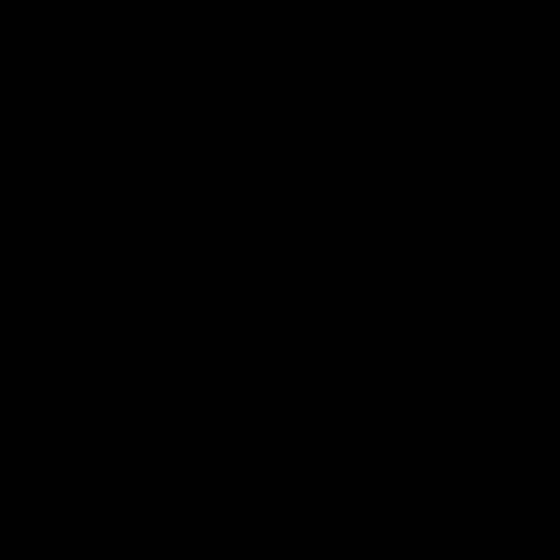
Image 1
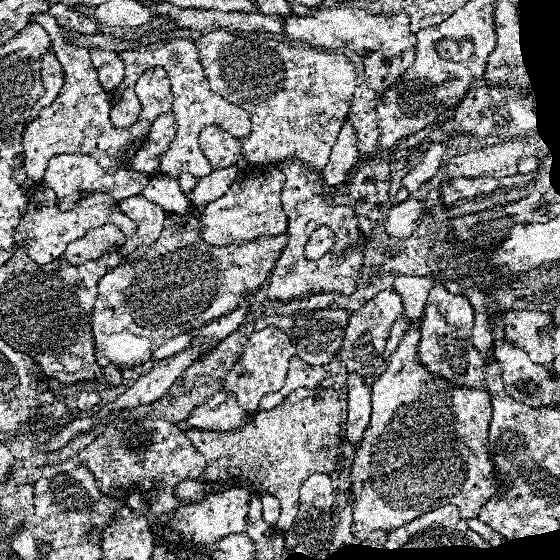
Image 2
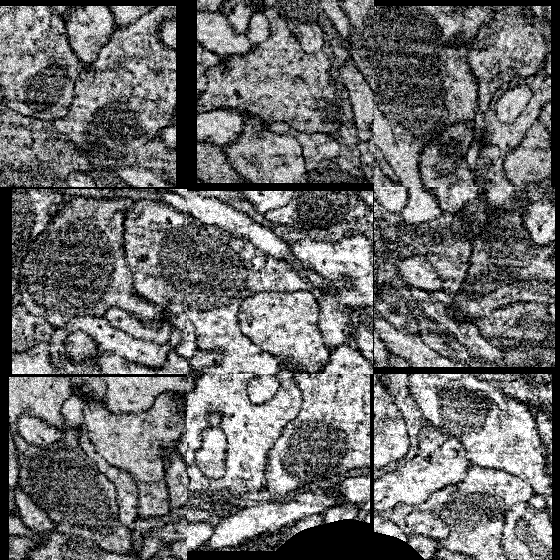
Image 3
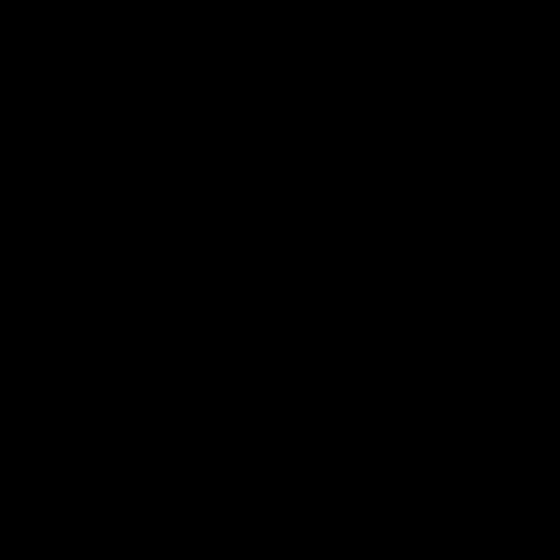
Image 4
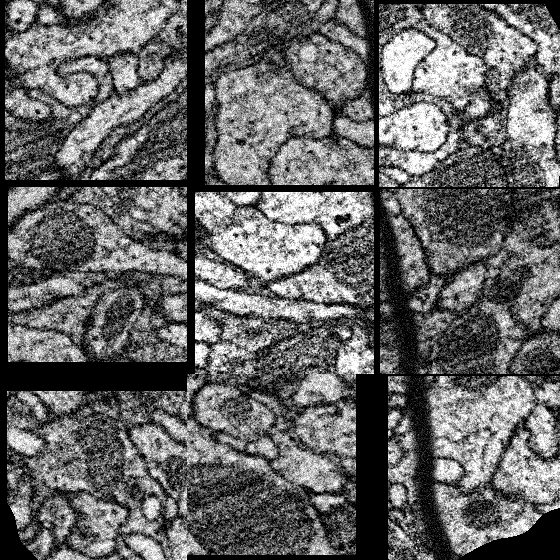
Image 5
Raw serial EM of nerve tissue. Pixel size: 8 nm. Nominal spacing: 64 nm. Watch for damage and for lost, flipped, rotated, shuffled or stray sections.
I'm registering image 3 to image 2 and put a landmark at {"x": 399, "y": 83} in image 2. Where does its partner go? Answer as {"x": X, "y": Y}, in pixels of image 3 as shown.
{"x": 448, "y": 421}

